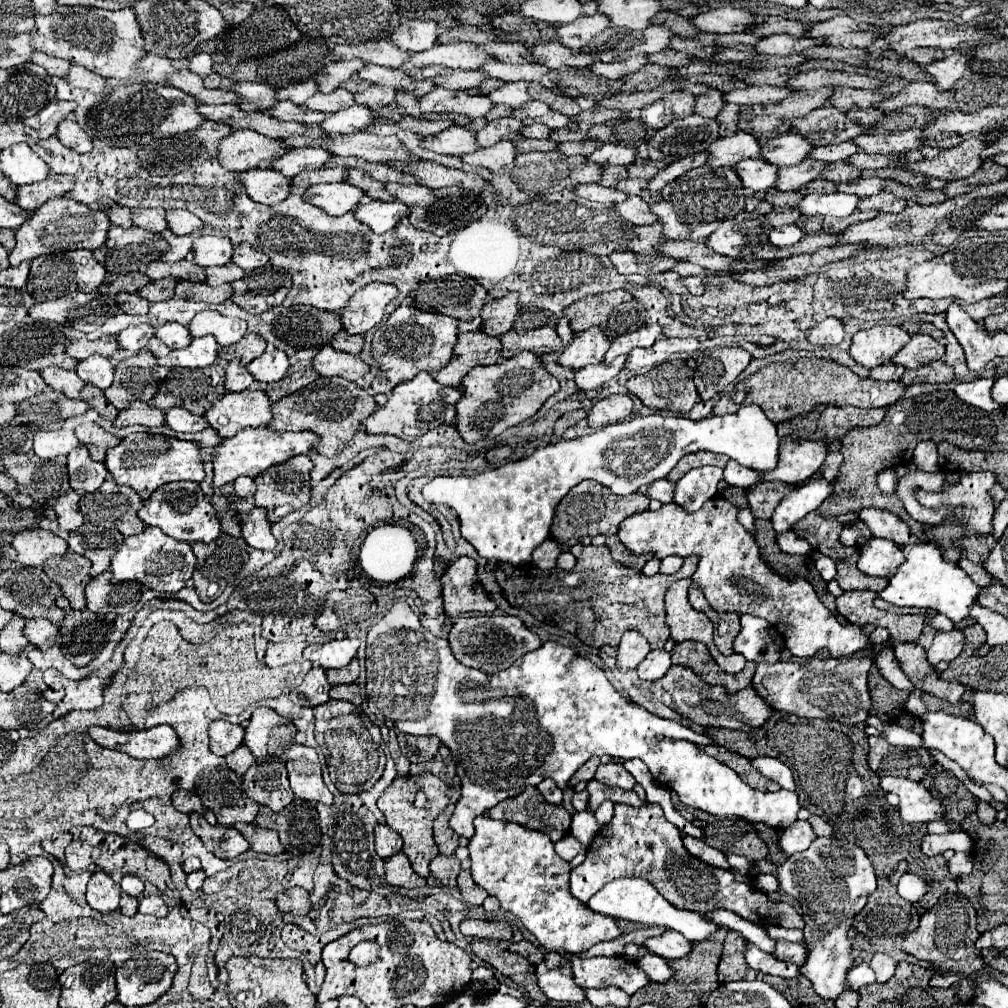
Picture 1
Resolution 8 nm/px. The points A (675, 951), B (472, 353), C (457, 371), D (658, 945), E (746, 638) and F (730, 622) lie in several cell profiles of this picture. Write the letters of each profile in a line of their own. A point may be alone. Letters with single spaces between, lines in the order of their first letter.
A D
B C
E
F

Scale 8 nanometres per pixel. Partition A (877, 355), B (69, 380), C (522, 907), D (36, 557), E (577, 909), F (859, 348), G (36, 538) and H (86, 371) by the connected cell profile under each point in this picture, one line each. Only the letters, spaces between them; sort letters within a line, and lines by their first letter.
A F
B
C E
D G
H

